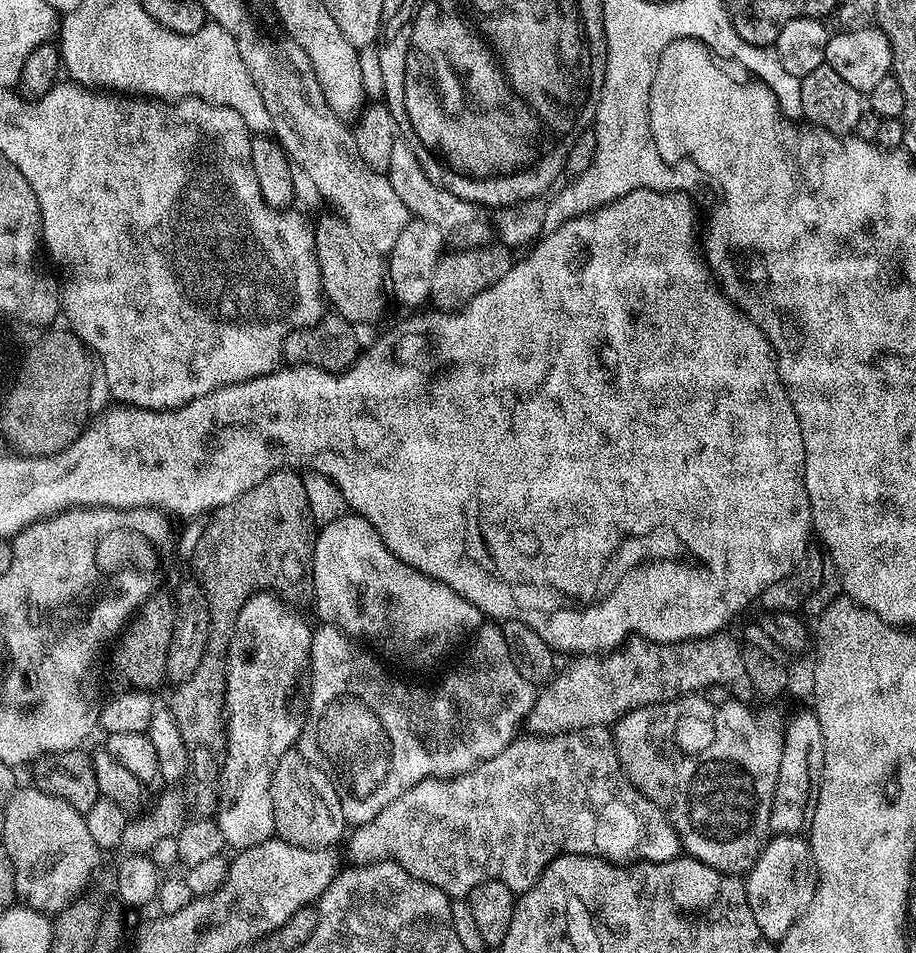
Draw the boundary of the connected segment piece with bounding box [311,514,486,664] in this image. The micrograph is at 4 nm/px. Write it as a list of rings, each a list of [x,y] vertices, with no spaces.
[[[345,514],[334,522],[324,524],[321,529],[312,545],[311,570],[312,600],[316,604],[317,614],[321,616],[319,619],[341,628],[357,641],[376,644],[375,651],[381,657],[389,656],[400,664],[428,664],[446,655],[455,644],[463,645],[485,623],[484,613],[478,610],[478,606],[466,602],[462,594],[454,594],[450,586],[399,560],[386,546],[386,542],[382,542],[378,530],[366,522],[366,518]]]

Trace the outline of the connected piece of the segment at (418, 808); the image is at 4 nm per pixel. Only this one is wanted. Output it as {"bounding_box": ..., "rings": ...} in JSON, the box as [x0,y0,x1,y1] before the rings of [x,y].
{"bounding_box":[348,728,668,898],"rings":[[[583,728],[581,732],[563,732],[557,736],[538,736],[535,734],[524,734],[512,741],[494,758],[484,760],[477,768],[471,768],[469,772],[464,772],[460,776],[450,776],[447,778],[433,778],[418,782],[402,798],[394,798],[382,814],[374,814],[370,822],[355,825],[351,829],[348,840],[348,856],[353,865],[377,864],[383,860],[393,860],[406,874],[418,878],[422,882],[430,882],[430,886],[438,886],[450,898],[464,898],[469,892],[473,892],[482,882],[497,880],[502,882],[513,894],[519,894],[530,890],[538,882],[538,878],[543,872],[548,871],[550,862],[554,862],[560,856],[599,856],[601,860],[611,860],[614,864],[624,866],[624,856],[666,856],[668,848],[648,848],[644,840],[648,840],[648,820],[640,824],[640,816],[632,812],[632,791],[636,787],[624,776],[622,766],[618,762],[616,753],[616,743],[612,740],[611,731],[608,728]]]}

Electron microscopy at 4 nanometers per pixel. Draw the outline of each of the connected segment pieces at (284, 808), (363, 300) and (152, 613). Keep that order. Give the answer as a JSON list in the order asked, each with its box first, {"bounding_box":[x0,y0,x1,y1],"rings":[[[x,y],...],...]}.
[{"bounding_box":[272,751,346,848],"rings":[[[288,751],[273,770],[272,805],[275,835],[294,846],[332,848],[339,842],[340,835],[341,840],[345,835],[346,821],[330,778],[318,766],[302,758],[299,751]]]},{"bounding_box":[315,218,386,326],"rings":[[[339,218],[324,220],[315,225],[316,261],[320,267],[322,292],[335,315],[354,326],[372,324],[384,312],[386,296],[386,264],[377,253],[367,248]]]},{"bounding_box":[112,594,176,690],"rings":[[[153,594],[119,633],[112,652],[112,664],[136,690],[156,690],[166,680],[166,658],[176,625],[176,606],[171,595]]]}]

